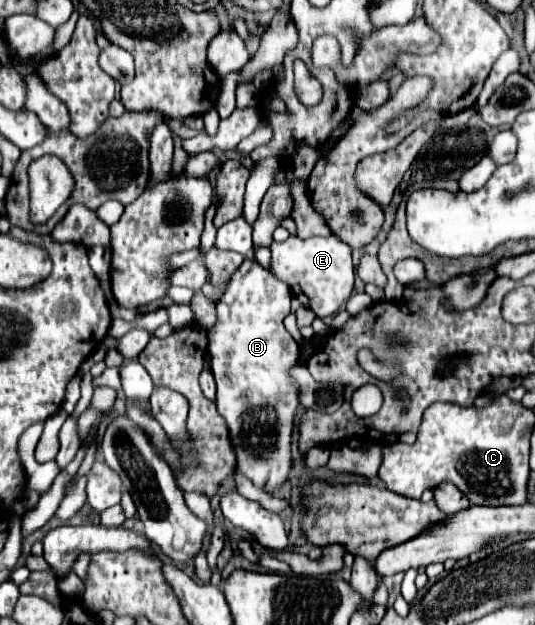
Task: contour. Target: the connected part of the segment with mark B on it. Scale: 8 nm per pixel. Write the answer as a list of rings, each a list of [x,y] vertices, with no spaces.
[[[245,257],[217,303],[215,325],[207,331],[207,353],[211,353],[211,369],[217,383],[217,411],[229,429],[237,457],[235,469],[269,495],[289,479],[293,467],[291,437],[297,409],[301,407],[301,387],[289,373],[299,363],[301,351],[283,327],[289,311],[289,285],[273,277],[255,259]]]

